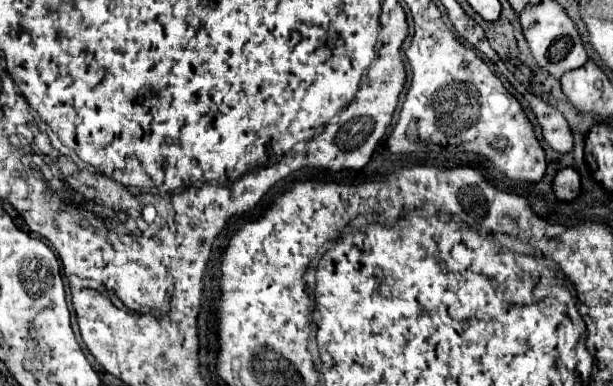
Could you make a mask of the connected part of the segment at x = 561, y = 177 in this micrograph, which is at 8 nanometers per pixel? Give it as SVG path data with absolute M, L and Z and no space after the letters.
M574 168L560 170L554 176L552 190L554 190L556 200L560 200L560 202L572 202L578 196L578 192L580 192L580 176L578 176L578 172Z

